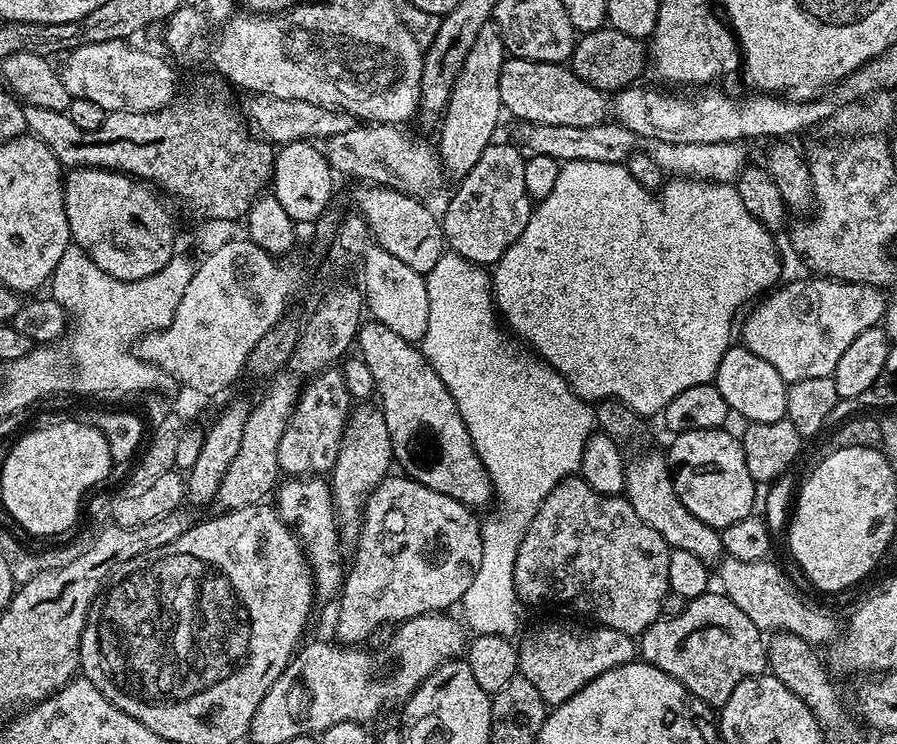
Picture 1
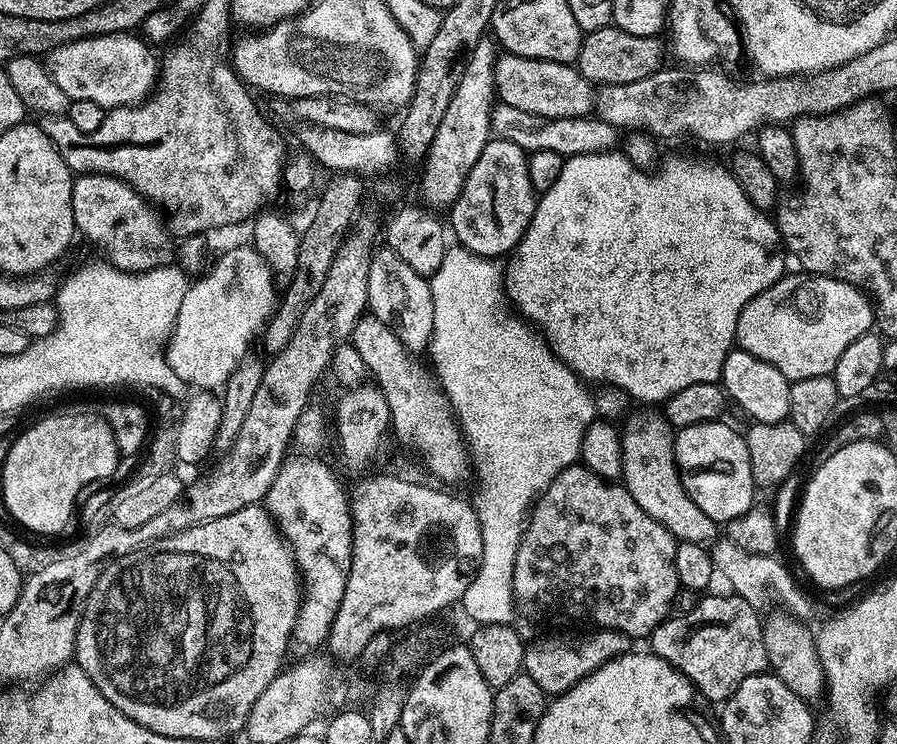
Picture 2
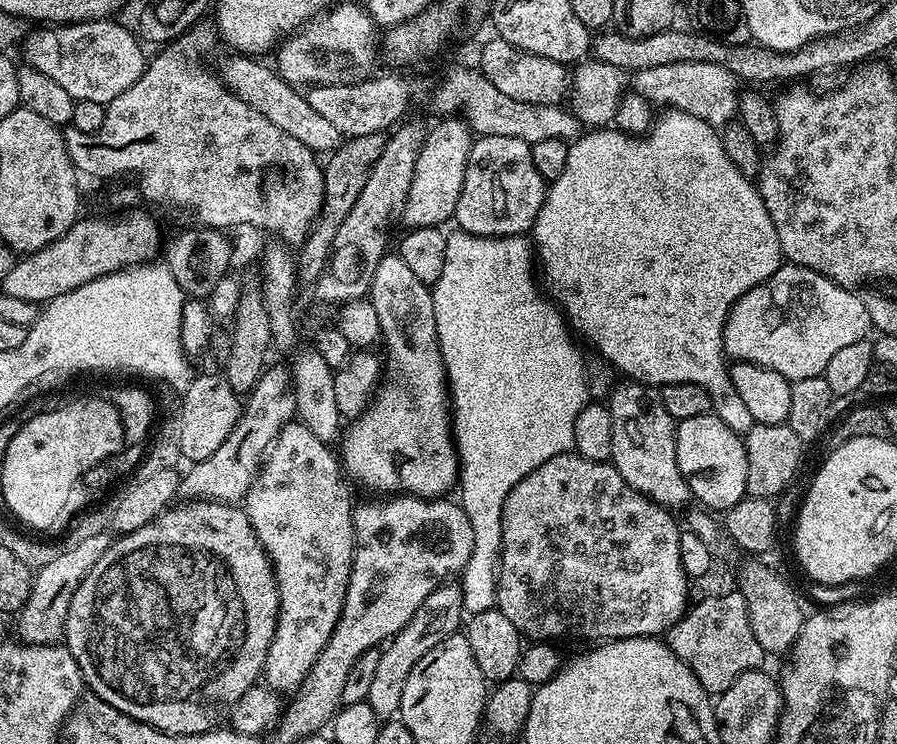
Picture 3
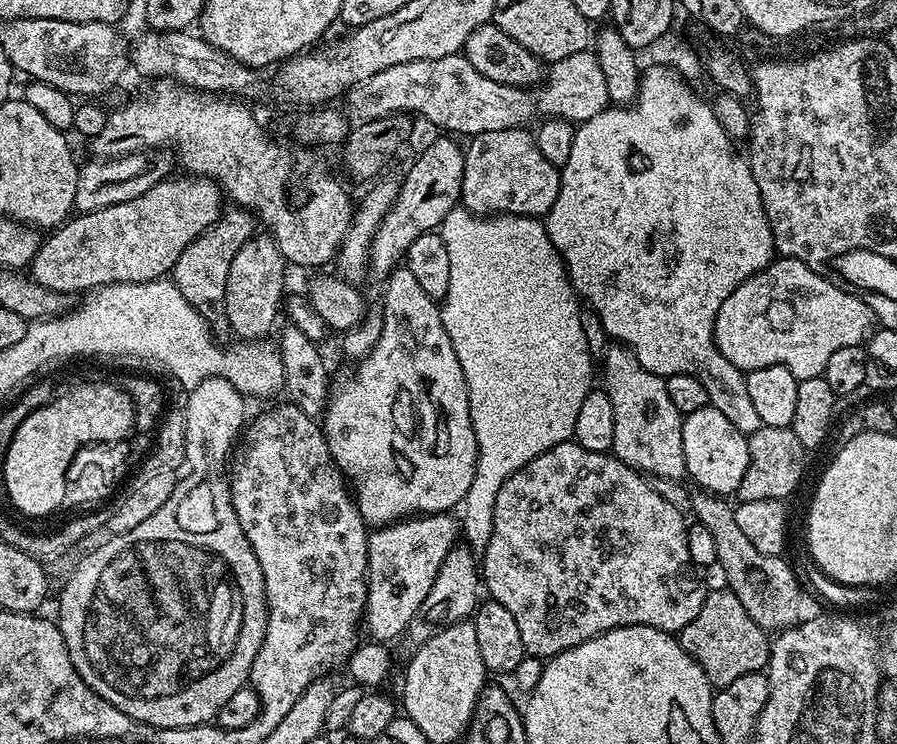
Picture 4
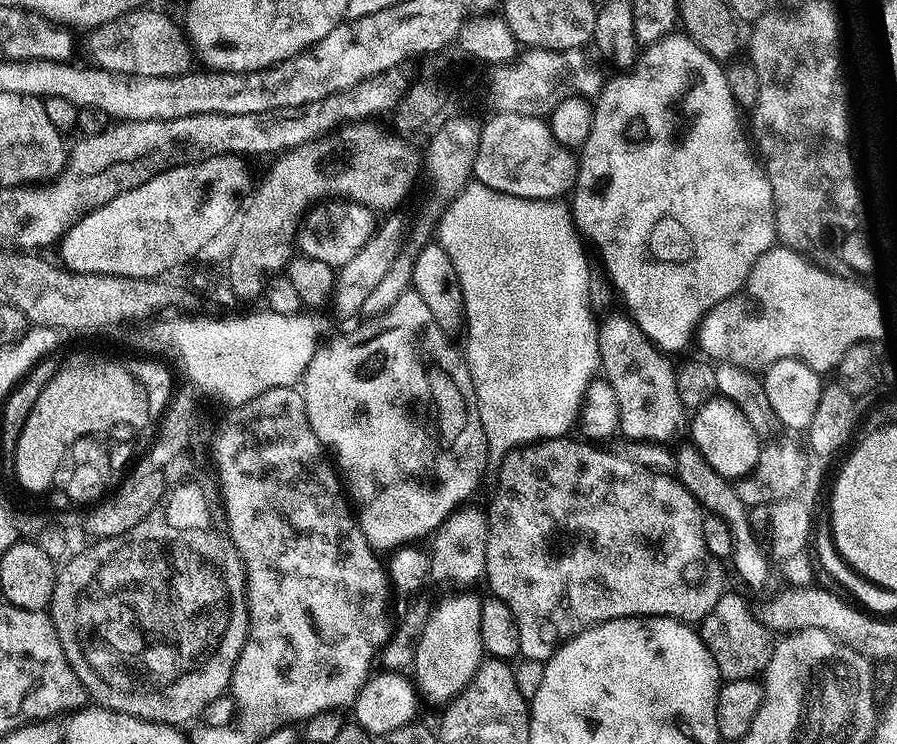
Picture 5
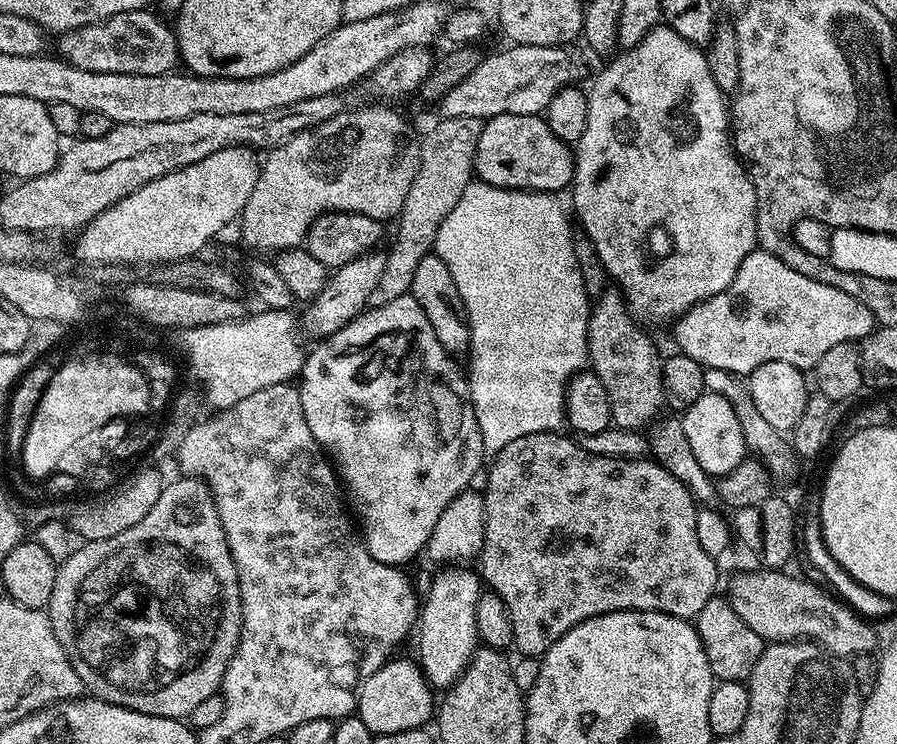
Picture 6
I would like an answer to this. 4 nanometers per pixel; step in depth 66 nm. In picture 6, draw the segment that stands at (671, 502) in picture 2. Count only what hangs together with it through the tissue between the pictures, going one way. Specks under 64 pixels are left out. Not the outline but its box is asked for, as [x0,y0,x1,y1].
[588,290,666,429]

